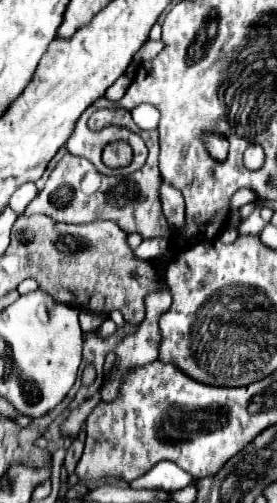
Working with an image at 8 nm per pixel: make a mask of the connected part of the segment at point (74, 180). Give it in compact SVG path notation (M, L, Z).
M157 130L141 132L149 148L149 158L141 170L131 176L105 176L95 170L95 166L85 158L75 158L71 154L63 156L55 170L51 172L45 188L37 198L25 208L25 214L45 214L57 222L65 224L83 224L95 220L113 220L123 232L141 234L147 238L171 238L171 228L161 212L161 202L157 186L161 186L161 176L157 170L159 156L159 136Z

